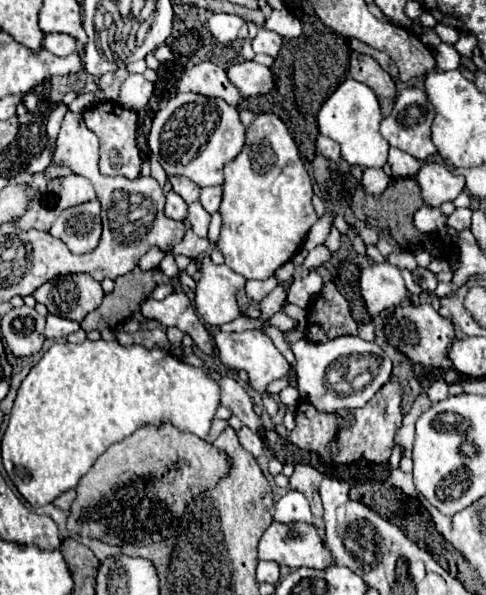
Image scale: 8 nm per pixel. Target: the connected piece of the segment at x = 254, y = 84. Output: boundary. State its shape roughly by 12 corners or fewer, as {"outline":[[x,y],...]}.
{"outline":[[253,60],[227,76],[247,98],[275,88],[273,70]]}

